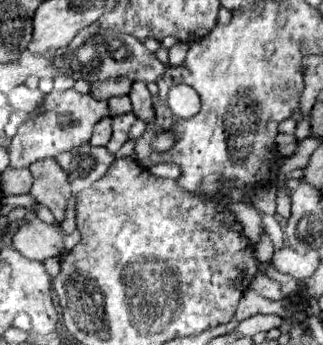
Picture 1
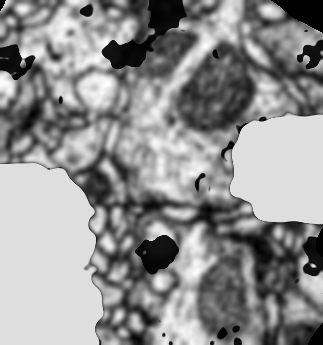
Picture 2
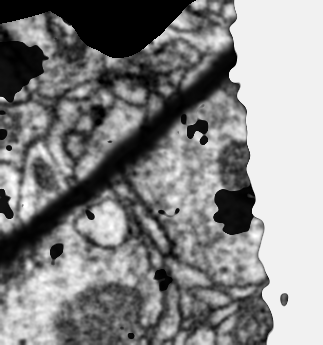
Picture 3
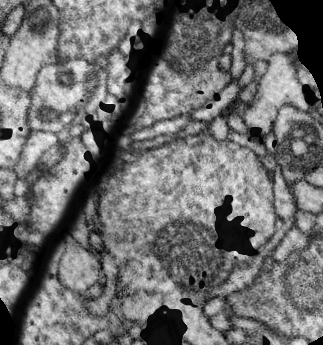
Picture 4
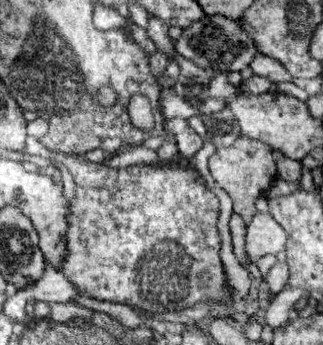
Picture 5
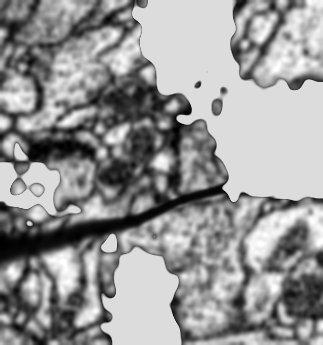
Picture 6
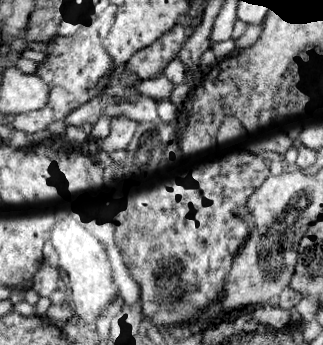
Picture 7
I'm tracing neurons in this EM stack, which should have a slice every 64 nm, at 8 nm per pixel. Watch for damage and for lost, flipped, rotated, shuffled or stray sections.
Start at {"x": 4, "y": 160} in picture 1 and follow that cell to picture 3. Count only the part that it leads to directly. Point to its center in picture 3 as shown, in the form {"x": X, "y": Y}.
{"x": 132, "y": 89}

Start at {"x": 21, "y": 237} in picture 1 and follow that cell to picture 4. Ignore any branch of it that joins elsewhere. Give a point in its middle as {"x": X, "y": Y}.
{"x": 79, "y": 270}

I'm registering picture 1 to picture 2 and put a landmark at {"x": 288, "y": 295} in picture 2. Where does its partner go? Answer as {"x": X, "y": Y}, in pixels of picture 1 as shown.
{"x": 304, "y": 142}

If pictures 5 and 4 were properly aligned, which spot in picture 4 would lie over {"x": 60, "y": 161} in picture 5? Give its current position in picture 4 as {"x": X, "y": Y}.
{"x": 224, "y": 104}

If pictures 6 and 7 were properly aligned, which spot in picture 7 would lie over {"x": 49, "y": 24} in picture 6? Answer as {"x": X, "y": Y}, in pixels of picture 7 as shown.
{"x": 41, "y": 15}

